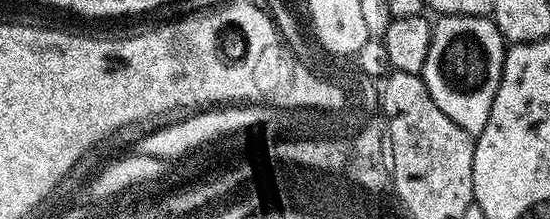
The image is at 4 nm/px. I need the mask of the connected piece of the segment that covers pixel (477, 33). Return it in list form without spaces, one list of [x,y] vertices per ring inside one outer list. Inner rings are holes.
[[[439,16],[433,22],[432,43],[428,59],[420,74],[422,82],[434,97],[434,102],[468,134],[484,131],[492,111],[492,99],[500,87],[502,68],[508,48],[498,25],[489,16]]]

